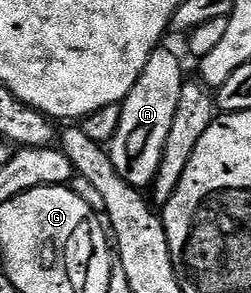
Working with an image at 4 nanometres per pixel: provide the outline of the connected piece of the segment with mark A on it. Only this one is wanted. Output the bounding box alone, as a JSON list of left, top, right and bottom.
[109,47,184,191]

